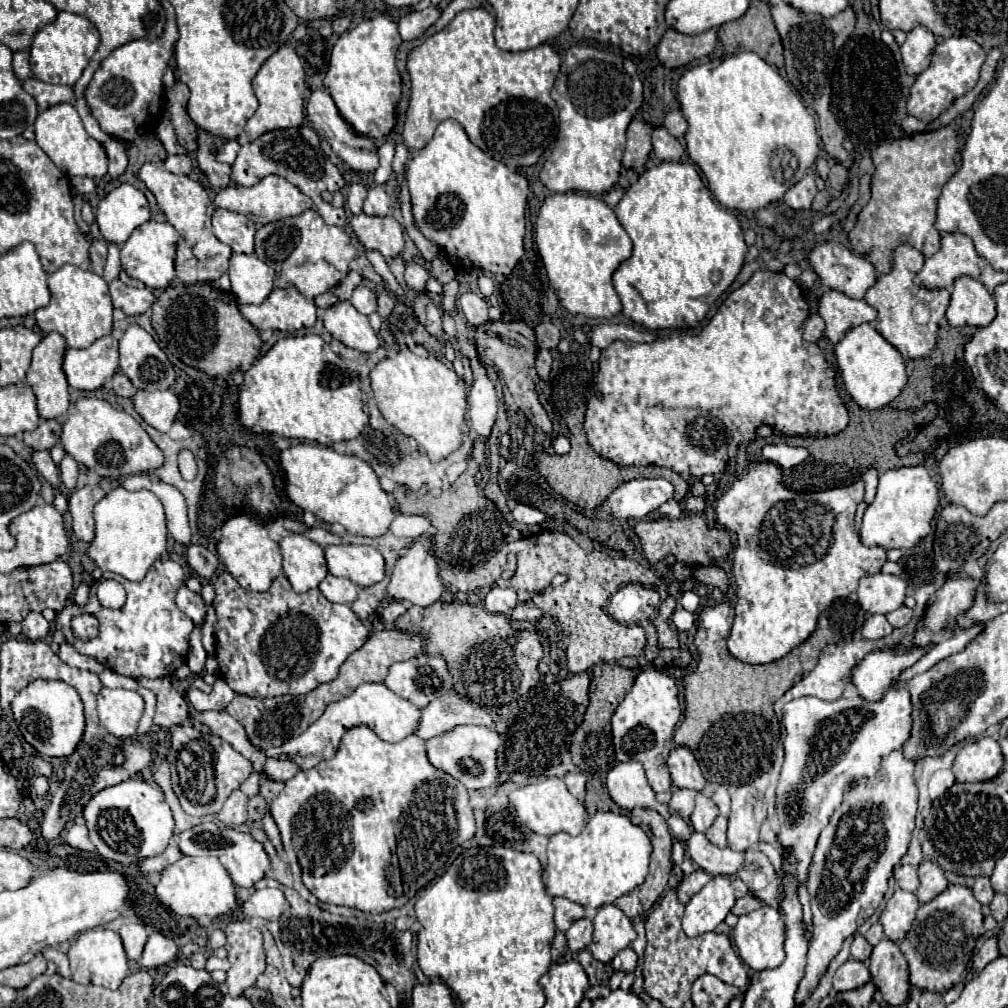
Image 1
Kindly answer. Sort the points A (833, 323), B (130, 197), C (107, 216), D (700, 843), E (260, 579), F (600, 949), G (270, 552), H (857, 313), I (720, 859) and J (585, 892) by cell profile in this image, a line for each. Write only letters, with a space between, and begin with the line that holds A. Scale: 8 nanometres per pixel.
A H
B C
D I
E G
F
J

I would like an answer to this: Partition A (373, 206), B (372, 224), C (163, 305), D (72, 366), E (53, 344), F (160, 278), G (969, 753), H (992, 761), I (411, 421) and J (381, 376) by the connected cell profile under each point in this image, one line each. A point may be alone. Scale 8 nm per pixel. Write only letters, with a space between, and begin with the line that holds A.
A
B
C
D
E
F
G H
I J

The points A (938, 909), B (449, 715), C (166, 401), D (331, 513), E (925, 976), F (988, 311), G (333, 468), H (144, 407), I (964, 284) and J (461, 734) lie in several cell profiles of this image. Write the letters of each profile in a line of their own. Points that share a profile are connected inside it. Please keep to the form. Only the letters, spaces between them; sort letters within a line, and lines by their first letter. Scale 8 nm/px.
A E
B
C H
D G
F I
J

